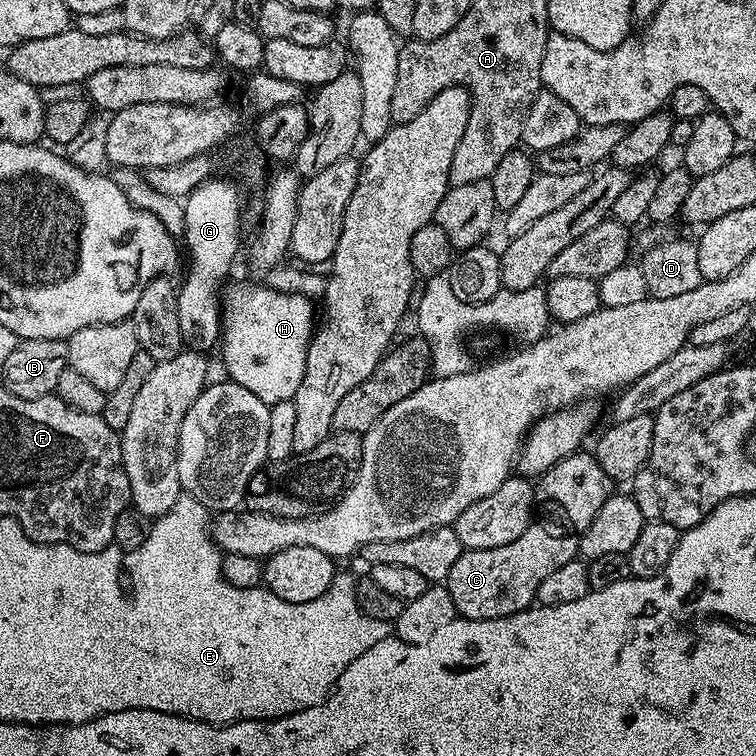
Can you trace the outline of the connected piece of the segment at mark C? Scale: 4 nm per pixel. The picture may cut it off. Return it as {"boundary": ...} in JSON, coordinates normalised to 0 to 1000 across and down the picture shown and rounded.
{"boundary":[[[710,696],[698,697],[680,717],[652,725],[616,728],[601,743],[590,769],[604,811],[616,820],[657,820],[690,810],[709,794],[717,765],[733,759],[738,749],[763,739],[767,716],[761,708],[739,709]]]}

